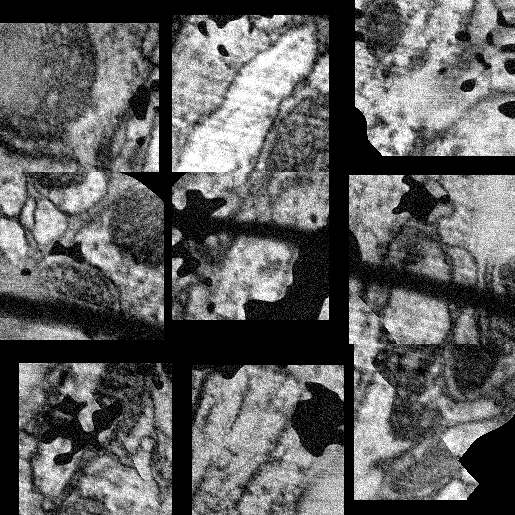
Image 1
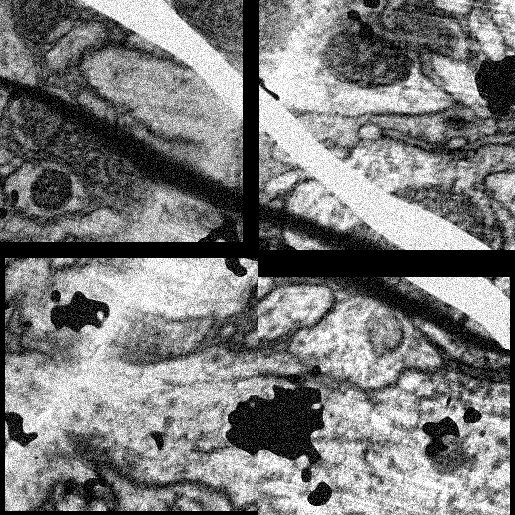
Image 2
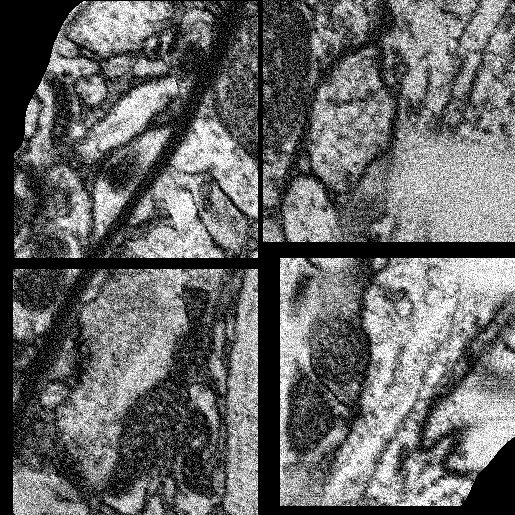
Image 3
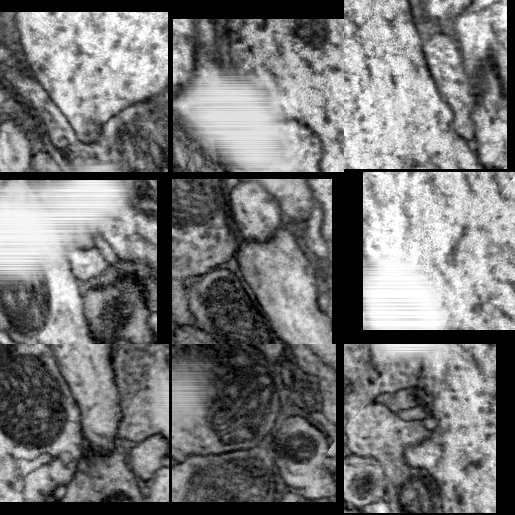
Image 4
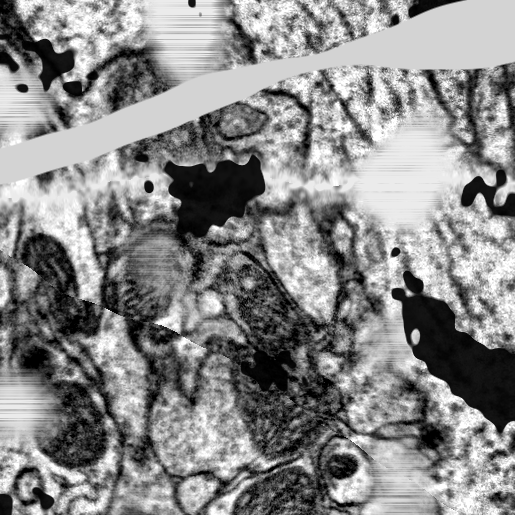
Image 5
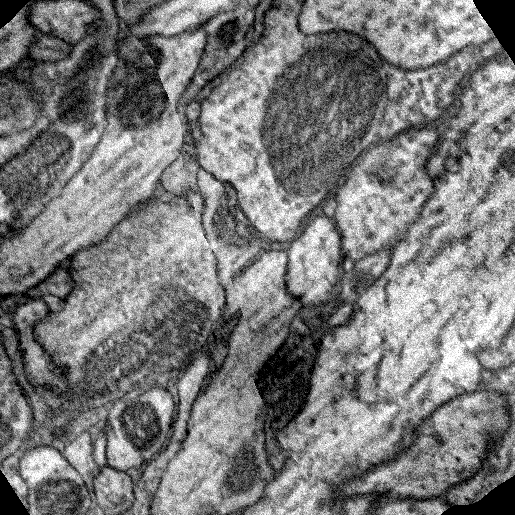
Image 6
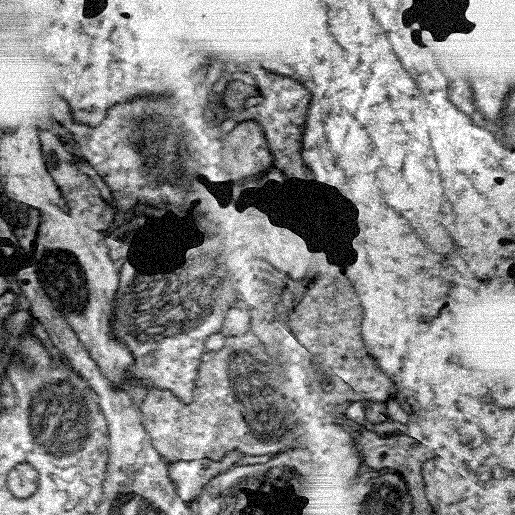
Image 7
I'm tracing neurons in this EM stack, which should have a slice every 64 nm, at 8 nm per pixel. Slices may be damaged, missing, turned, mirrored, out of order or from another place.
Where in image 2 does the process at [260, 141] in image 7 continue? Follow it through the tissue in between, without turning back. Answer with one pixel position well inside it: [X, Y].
[286, 309]

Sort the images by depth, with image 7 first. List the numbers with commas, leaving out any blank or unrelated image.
7, 5, 4, 1, 2, 6, 3

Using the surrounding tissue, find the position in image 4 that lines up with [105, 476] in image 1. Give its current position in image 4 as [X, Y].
[218, 246]

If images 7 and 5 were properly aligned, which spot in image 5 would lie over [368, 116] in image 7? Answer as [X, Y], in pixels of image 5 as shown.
[367, 142]

